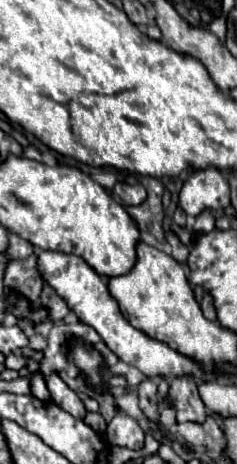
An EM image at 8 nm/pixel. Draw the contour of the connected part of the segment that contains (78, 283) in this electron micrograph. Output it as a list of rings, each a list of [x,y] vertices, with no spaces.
[[[40,250],[38,252],[38,270],[40,270],[42,278],[58,292],[58,296],[62,296],[66,300],[70,310],[76,312],[80,322],[92,326],[102,336],[102,340],[108,344],[108,348],[118,354],[118,358],[122,362],[136,366],[144,376],[156,378],[156,376],[164,374],[166,378],[174,378],[174,376],[184,376],[184,374],[192,374],[192,376],[202,374],[202,370],[196,362],[174,352],[164,342],[152,340],[144,332],[130,326],[130,322],[122,316],[118,302],[110,296],[108,286],[82,258],[78,258],[74,254],[64,254],[64,252]]]

